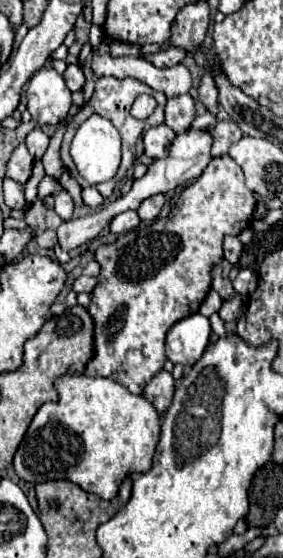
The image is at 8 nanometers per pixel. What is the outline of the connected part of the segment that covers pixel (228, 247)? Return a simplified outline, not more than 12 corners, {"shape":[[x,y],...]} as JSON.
{"shape":[[236,236],[224,238],[224,258],[236,264],[242,242]]}

